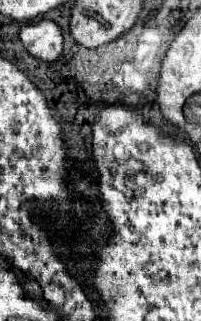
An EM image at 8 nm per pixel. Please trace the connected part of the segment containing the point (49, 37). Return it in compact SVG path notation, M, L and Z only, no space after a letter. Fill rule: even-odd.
M48 19L24 25L20 29L20 39L26 51L32 57L38 57L42 61L56 61L64 47L62 29L54 21L48 21Z

